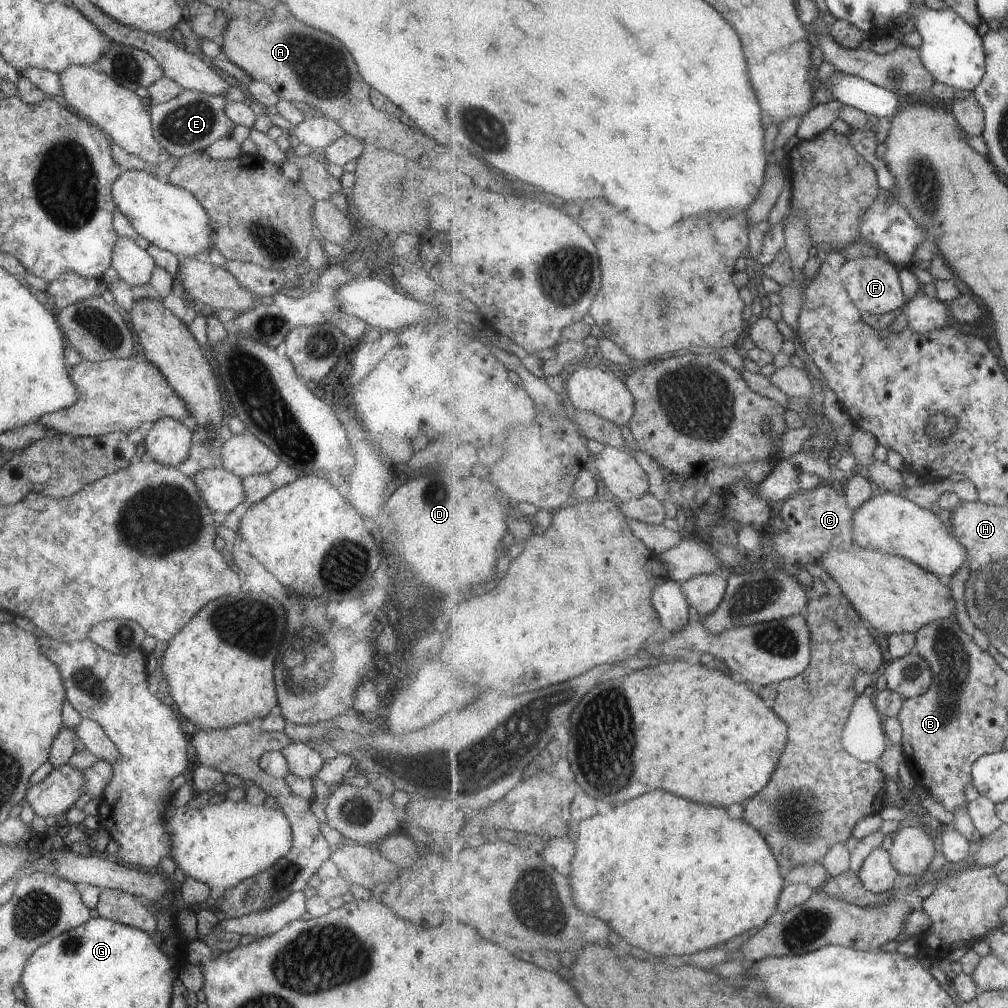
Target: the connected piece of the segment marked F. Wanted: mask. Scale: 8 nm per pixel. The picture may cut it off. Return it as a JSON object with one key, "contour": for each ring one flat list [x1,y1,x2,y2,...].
{"contour":[[884,255,847,259,842,266,842,277,849,296,863,313,875,316,895,313,907,303,899,272,895,270,894,263]]}

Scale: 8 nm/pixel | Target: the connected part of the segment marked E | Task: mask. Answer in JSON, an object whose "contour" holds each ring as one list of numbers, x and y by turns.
{"contour":[[183,89,164,103,148,103,148,115,152,124,153,138,164,154,178,159,195,151,203,151,218,138,231,136,234,124,224,115,226,99,201,91]]}

